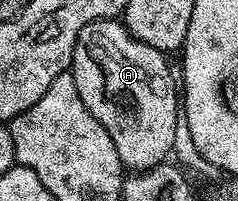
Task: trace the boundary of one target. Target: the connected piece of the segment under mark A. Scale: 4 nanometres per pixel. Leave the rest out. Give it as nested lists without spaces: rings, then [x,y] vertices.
[[[116,18],[90,22],[78,34],[72,51],[70,71],[82,102],[86,102],[86,110],[90,110],[90,114],[94,114],[94,118],[98,118],[102,126],[106,126],[118,150],[118,158],[124,163],[125,169],[136,174],[149,172],[165,163],[176,144],[176,120],[178,124],[178,109],[182,100],[178,95],[177,77],[175,80],[168,69],[168,60],[169,57],[154,46],[134,39]]]

